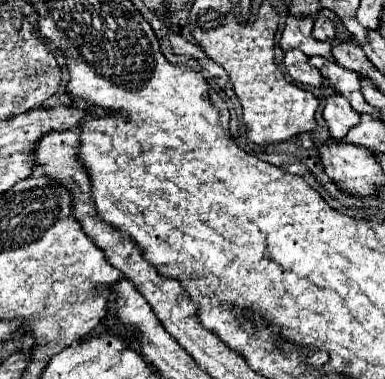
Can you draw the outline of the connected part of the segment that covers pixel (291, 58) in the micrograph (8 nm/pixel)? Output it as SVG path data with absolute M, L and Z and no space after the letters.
M286 50L284 52L284 60L282 60L286 72L290 74L292 80L300 82L300 84L310 84L310 86L322 86L328 84L322 74L308 64L306 54L302 54L300 50Z

